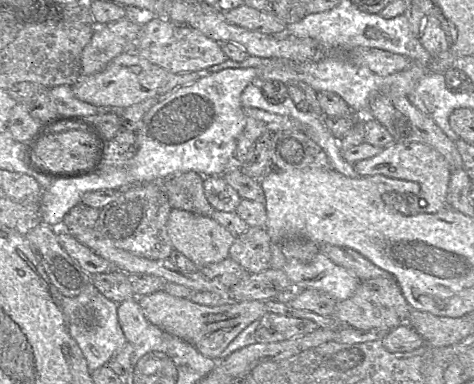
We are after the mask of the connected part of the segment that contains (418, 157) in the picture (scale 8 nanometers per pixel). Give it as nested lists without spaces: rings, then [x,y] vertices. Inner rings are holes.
[[[393,143],[383,148],[376,156],[361,160],[353,167],[359,176],[382,175],[389,178],[418,183],[426,199],[419,198],[418,208],[422,212],[435,214],[448,206],[447,194],[451,176],[451,169],[448,161],[433,147],[419,143]]]

